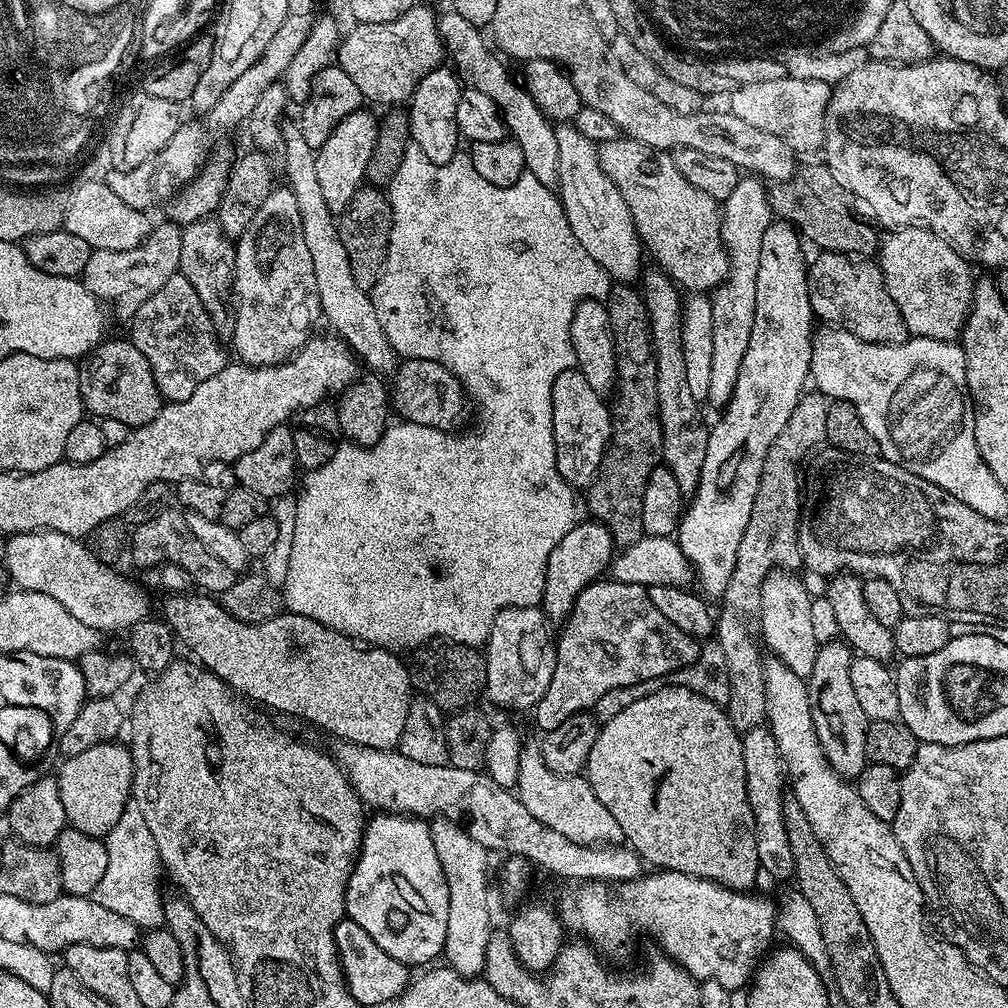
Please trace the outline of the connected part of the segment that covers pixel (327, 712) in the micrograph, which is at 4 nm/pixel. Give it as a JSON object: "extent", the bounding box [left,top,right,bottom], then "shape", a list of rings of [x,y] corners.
{"extent":[163,594,414,750],"shape":[[[208,594],[169,595],[164,604],[163,619],[172,627],[172,635],[181,645],[192,648],[203,667],[212,672],[233,693],[249,696],[276,712],[308,719],[341,741],[359,744],[361,748],[392,750],[402,738],[402,726],[406,726],[406,710],[414,698],[412,680],[408,677],[408,664],[400,661],[395,651],[365,646],[328,628],[314,618],[299,616],[287,610],[266,622],[251,624],[226,614],[219,599]]]}

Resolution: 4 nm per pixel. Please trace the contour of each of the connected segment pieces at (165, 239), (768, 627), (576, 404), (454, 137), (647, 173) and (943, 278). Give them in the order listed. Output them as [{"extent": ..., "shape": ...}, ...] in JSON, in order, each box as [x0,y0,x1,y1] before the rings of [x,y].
[{"extent":[82,222,182,310],"shape":[[[171,222],[157,223],[152,233],[134,250],[94,250],[90,262],[86,262],[82,279],[84,285],[101,302],[109,300],[112,304],[125,304],[128,310],[134,310],[150,294],[157,290],[172,276],[177,275],[182,254],[181,229]]]},{"extent":[758,570,820,677],"shape":[[[788,570],[772,572],[766,582],[762,582],[760,591],[760,607],[758,617],[764,627],[763,641],[773,648],[775,659],[780,663],[790,666],[794,674],[808,677],[814,670],[814,658],[820,649],[818,638],[814,638],[814,629],[810,619],[810,606],[813,593],[808,593],[808,588],[802,581]]]},{"extent":[552,370,612,490],"shape":[[[579,370],[558,374],[552,387],[552,429],[558,474],[574,490],[587,489],[596,477],[612,442],[612,414],[605,397],[586,382]]]},{"extent":[406,66,462,164],"shape":[[[441,66],[424,76],[422,82],[418,82],[418,86],[413,90],[406,108],[411,143],[420,148],[422,154],[426,154],[426,158],[430,158],[430,162],[435,164],[450,162],[450,158],[458,154],[459,148],[456,147],[462,144],[460,127],[456,121],[462,84],[456,81],[457,73],[451,67],[447,67]]]},{"extent":[598,138,729,294],"shape":[[[627,138],[601,143],[598,151],[602,170],[610,174],[610,182],[622,190],[622,198],[630,206],[645,253],[653,256],[681,289],[708,294],[721,287],[729,274],[728,252],[720,237],[721,205],[686,182],[667,151]]]},{"extent":[878,226,973,340],"shape":[[[913,226],[889,231],[878,249],[880,273],[912,336],[956,340],[972,308],[973,269],[964,255],[936,232]]]}]

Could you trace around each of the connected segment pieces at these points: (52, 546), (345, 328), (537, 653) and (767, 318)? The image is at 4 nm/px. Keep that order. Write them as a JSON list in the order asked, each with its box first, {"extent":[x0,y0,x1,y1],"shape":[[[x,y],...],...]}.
[{"extent":[2,532,152,634],"shape":[[[17,532],[7,537],[8,545],[2,554],[2,560],[12,575],[17,589],[38,594],[50,594],[54,602],[62,602],[78,622],[85,623],[101,634],[130,630],[138,622],[149,619],[152,604],[148,596],[132,580],[119,576],[115,567],[104,564],[77,537],[57,532]]]},{"extent":[280,123,398,374],"shape":[[[281,123],[280,144],[284,148],[284,176],[286,186],[294,194],[298,202],[298,214],[302,214],[302,238],[306,238],[306,246],[310,249],[310,262],[314,262],[314,278],[318,281],[318,302],[323,319],[333,333],[339,336],[349,349],[361,361],[369,364],[376,374],[395,373],[398,367],[398,354],[390,346],[390,338],[386,338],[386,330],[382,330],[382,322],[378,322],[378,314],[374,310],[371,295],[364,292],[354,282],[354,273],[350,270],[350,258],[346,258],[346,246],[342,246],[340,229],[334,214],[326,206],[326,198],[318,183],[318,166],[314,149],[302,138],[302,130],[295,124]]]},{"extent":[486,606,556,710],"shape":[[[514,606],[502,610],[494,618],[486,645],[486,696],[498,707],[532,710],[542,694],[546,694],[546,686],[550,686],[550,678],[554,678],[556,661],[554,632],[548,627],[550,621],[540,606]]]},{"extent":[678,222,814,598],"shape":[[[787,222],[771,223],[763,235],[753,333],[733,396],[722,408],[724,417],[711,425],[702,478],[680,518],[678,543],[682,554],[686,554],[693,573],[704,579],[705,586],[716,598],[723,597],[730,574],[734,574],[738,546],[742,534],[746,534],[750,510],[754,510],[762,462],[766,462],[774,438],[782,434],[782,426],[790,422],[790,414],[794,414],[794,406],[810,380],[814,313],[808,301],[808,268],[806,260],[804,264],[803,247],[800,233]]]}]

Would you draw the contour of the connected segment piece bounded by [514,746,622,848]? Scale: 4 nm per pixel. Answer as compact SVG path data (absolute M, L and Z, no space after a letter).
M525 747L521 751L514 791L522 806L526 806L526 810L530 810L538 822L550 826L550 830L558 830L558 834L570 838L570 842L587 848L616 846L621 843L620 827L618 822L614 822L614 814L610 814L610 810L598 802L598 794L594 794L588 779L583 775L563 776L554 774L554 770L546 770L539 747Z

